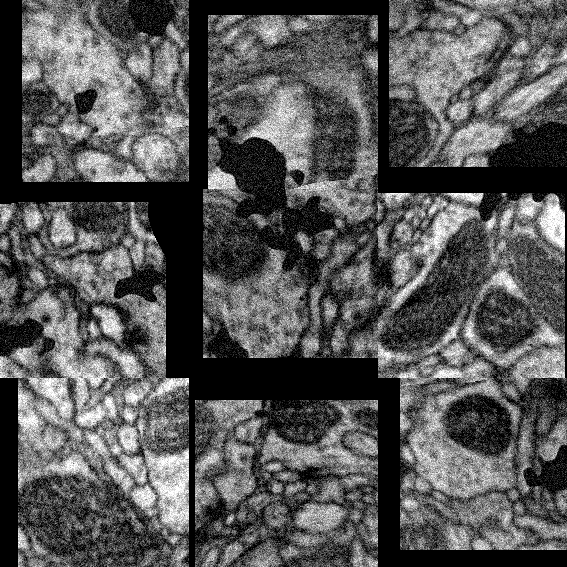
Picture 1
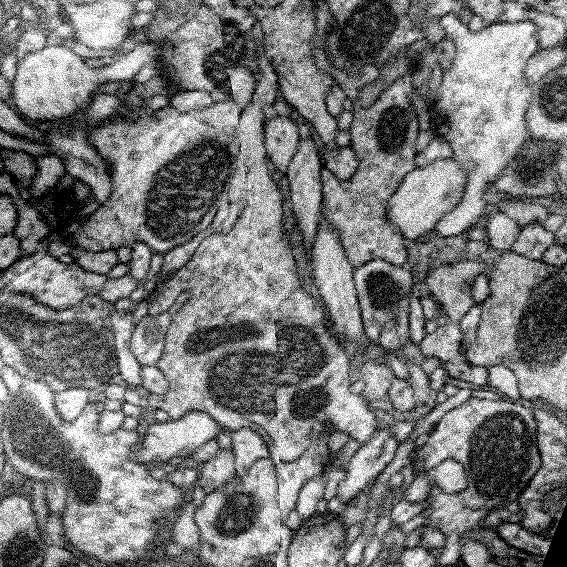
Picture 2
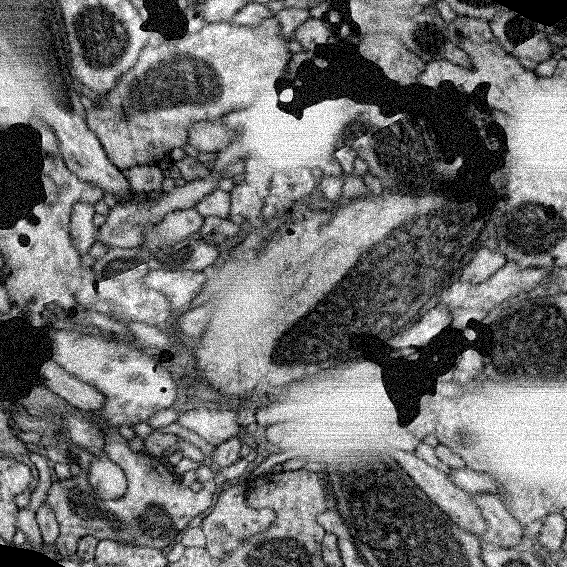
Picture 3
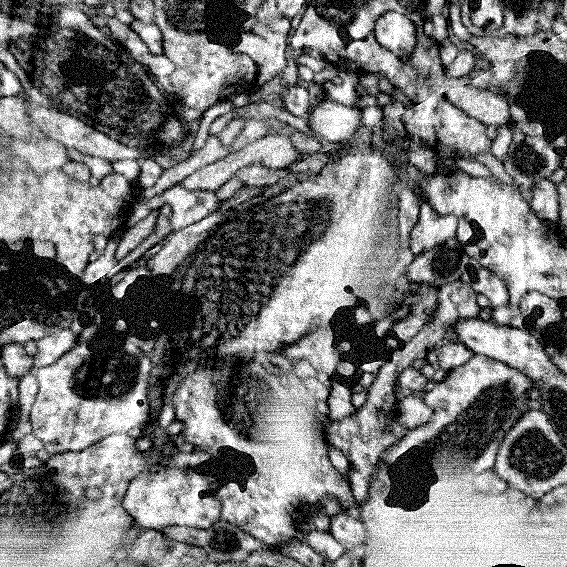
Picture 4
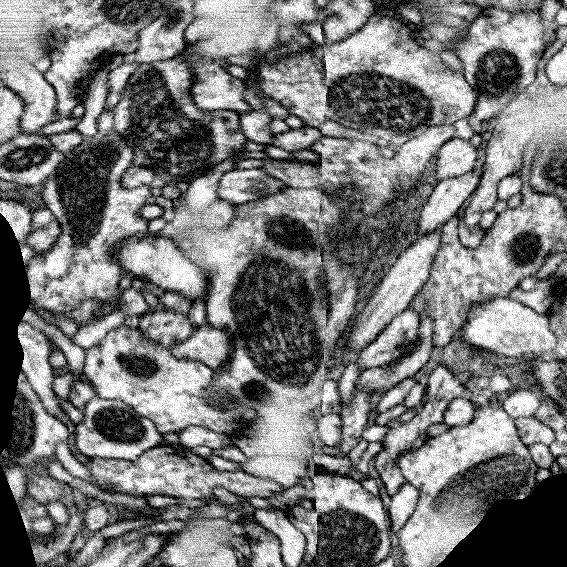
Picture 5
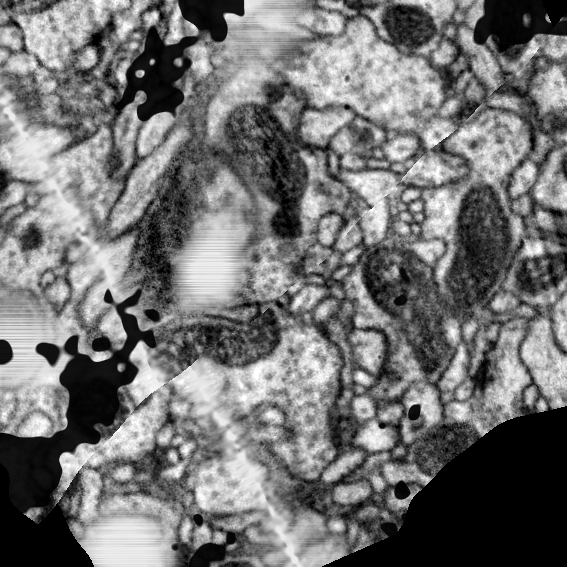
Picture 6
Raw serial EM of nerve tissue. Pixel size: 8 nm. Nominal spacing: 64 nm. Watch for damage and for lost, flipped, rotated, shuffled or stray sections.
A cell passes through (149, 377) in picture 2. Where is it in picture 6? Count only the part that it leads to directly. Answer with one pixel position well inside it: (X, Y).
(329, 225)

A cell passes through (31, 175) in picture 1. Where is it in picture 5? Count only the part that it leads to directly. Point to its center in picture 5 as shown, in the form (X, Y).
(200, 194)

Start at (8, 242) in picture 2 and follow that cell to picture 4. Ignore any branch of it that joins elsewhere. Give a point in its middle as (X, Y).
(351, 533)

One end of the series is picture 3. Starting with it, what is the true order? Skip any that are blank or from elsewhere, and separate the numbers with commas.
3, 4, 1, 6, 5, 2

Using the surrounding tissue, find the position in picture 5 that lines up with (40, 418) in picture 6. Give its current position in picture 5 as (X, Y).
(558, 76)

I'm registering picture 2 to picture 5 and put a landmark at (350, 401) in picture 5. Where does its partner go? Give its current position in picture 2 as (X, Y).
(393, 356)

